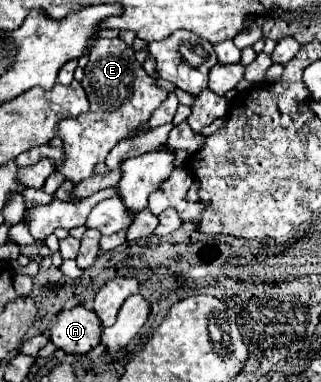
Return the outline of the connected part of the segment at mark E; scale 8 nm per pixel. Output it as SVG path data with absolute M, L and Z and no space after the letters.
M99 38L89 54L89 62L83 68L83 88L89 96L89 112L77 118L65 118L59 124L59 138L63 140L65 164L57 168L74 184L91 177L97 162L103 162L111 148L127 138L129 132L139 130L151 116L151 112L167 98L167 90L155 86L143 66L135 60L135 50L121 38Z

